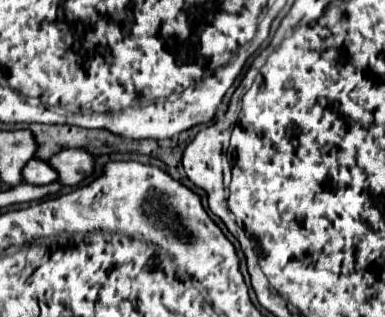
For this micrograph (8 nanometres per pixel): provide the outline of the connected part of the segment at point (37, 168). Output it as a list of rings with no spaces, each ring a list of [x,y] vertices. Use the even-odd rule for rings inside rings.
[[[32,158],[26,166],[24,166],[24,176],[22,180],[26,184],[34,184],[34,186],[44,186],[44,184],[52,184],[52,180],[56,180],[56,172],[48,166],[48,162],[44,160],[36,160]]]

